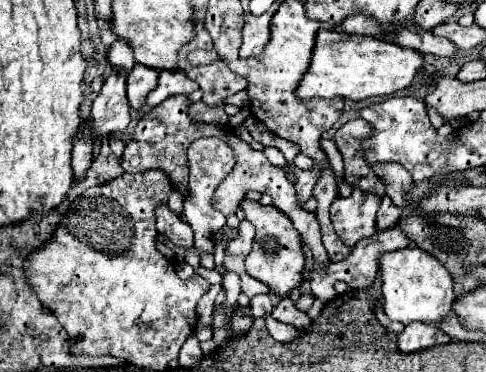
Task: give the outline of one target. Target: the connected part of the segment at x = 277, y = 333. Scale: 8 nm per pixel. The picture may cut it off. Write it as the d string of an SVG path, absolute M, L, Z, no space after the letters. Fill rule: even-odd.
M265 317L265 321L267 321L267 331L271 333L271 337L275 341L291 343L301 335L301 331L297 331L293 325L285 325L285 323L281 323L281 321L273 319L273 317Z

